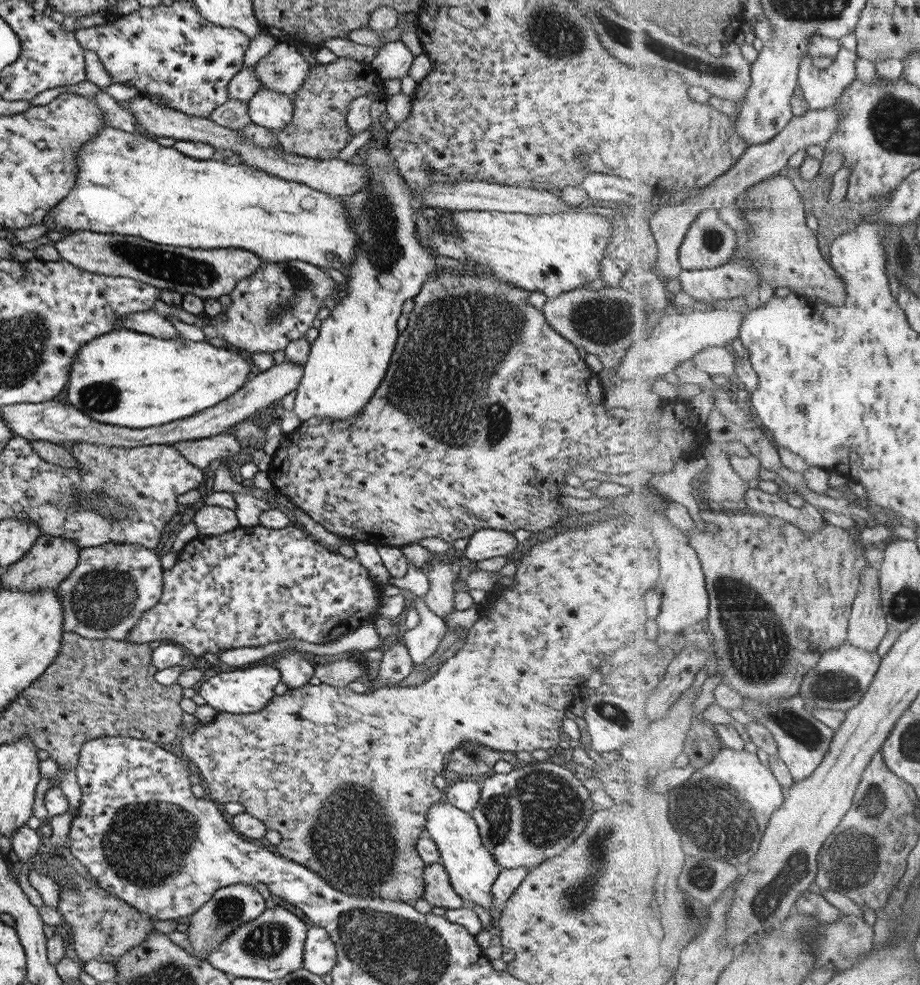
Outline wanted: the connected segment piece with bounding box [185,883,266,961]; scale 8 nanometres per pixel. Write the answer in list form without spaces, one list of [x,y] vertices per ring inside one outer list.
[[[232,884],[217,889],[211,898],[200,906],[189,917],[187,930],[189,942],[199,959],[206,960],[206,954],[213,950],[221,939],[224,939],[234,928],[241,923],[257,918],[265,910],[264,899],[254,886],[248,884]]]

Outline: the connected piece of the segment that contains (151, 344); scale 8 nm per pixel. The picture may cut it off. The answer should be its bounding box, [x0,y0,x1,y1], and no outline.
[65,329,250,429]

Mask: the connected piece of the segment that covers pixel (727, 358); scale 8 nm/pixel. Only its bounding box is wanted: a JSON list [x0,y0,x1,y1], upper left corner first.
[691,347,736,381]

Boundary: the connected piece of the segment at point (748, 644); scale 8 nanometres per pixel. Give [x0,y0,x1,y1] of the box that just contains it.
[688,507,869,703]

